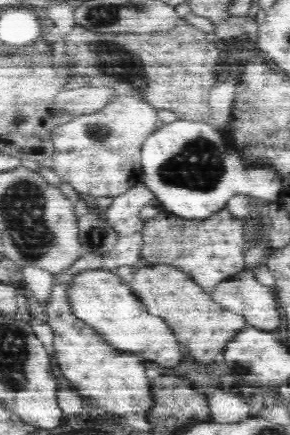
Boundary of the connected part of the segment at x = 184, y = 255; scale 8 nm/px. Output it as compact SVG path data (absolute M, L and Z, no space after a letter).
M227 209L205 220L186 220L161 210L154 218L147 220L146 228L143 230L143 263L177 269L190 277L198 287L202 287L204 293L211 294L217 283L243 270L244 254L248 249L244 240L244 226L244 220L234 221L228 215Z

